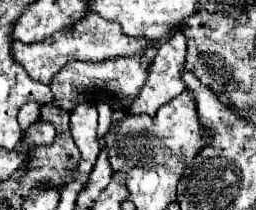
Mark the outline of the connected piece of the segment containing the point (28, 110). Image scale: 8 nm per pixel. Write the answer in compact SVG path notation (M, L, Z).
M25 104L19 110L19 126L23 134L29 130L29 126L35 124L35 120L39 120L39 104Z

